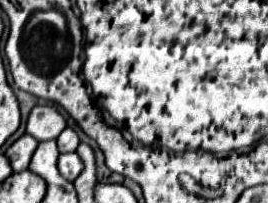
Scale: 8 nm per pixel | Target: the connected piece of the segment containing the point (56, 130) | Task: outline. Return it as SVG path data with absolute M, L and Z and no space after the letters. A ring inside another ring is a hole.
M36 105L28 115L26 133L30 133L38 141L48 141L48 139L56 139L64 127L66 127L66 121L56 107Z

